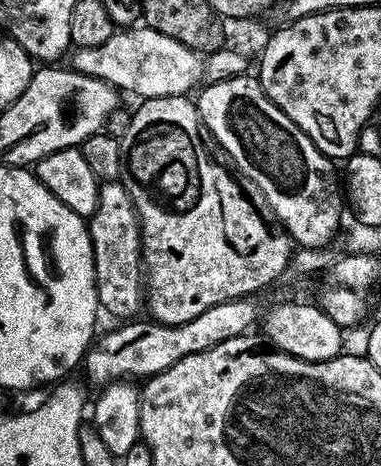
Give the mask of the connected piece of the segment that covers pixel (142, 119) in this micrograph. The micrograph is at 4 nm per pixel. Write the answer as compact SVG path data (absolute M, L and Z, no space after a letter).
M149 97L139 102L136 113L131 114L128 129L122 135L120 146L124 152L124 172L122 180L126 191L130 191L130 199L136 208L136 216L140 218L140 240L142 242L142 265L146 270L146 309L149 309L151 320L162 325L181 325L190 323L190 319L198 319L202 311L214 307L218 303L235 301L238 297L256 295L259 289L264 289L275 277L285 276L288 263L291 261L294 252L294 242L287 233L284 232L283 225L272 217L272 208L268 205L268 200L264 197L255 198L256 205L260 208L260 213L256 210L256 205L244 194L242 186L236 182L237 174L230 168L228 152L212 138L212 133L206 127L202 115L196 109L195 100L183 97Z

